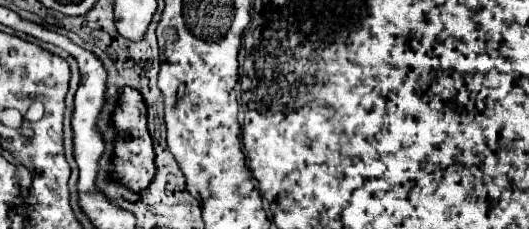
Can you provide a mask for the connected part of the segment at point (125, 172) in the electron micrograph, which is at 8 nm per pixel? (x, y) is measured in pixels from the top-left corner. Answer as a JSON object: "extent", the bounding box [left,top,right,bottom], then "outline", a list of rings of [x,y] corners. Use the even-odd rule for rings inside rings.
{"extent":[113,86,155,192],"outline":[[[129,86],[121,88],[119,106],[113,114],[113,122],[119,132],[119,138],[115,142],[113,176],[117,180],[121,180],[127,188],[143,192],[155,178],[155,150],[153,150],[153,142],[151,142],[151,136],[147,130],[147,108],[145,108],[143,96],[137,90],[133,90]]]}

